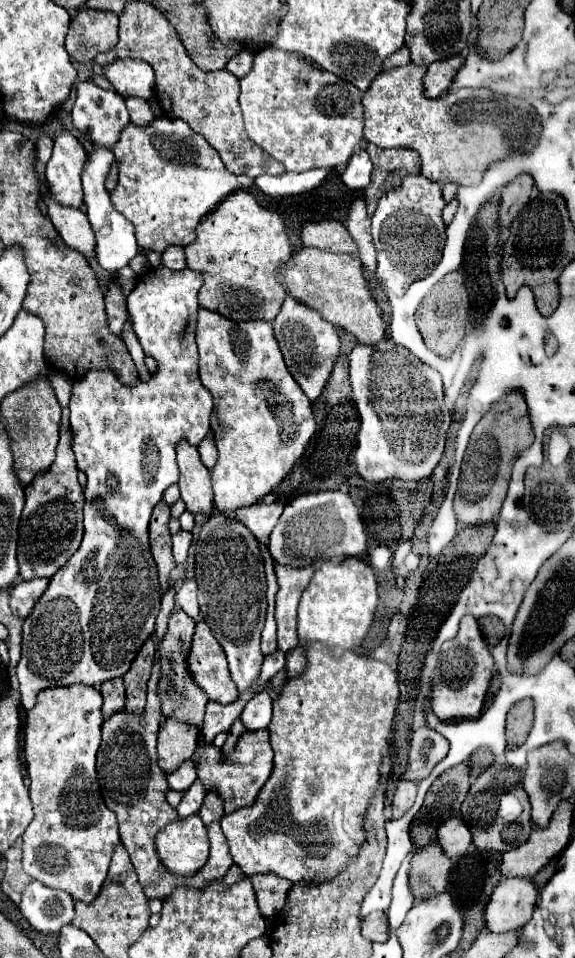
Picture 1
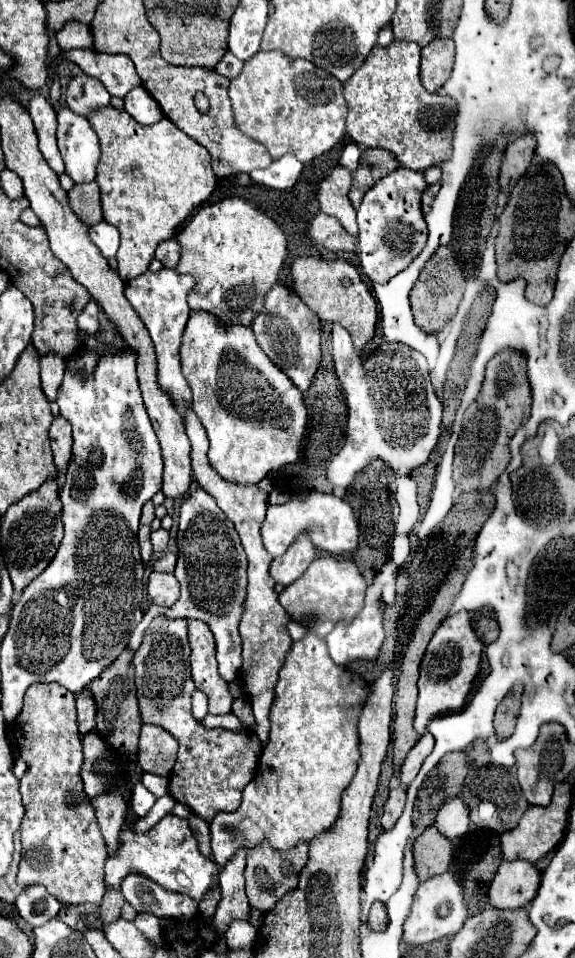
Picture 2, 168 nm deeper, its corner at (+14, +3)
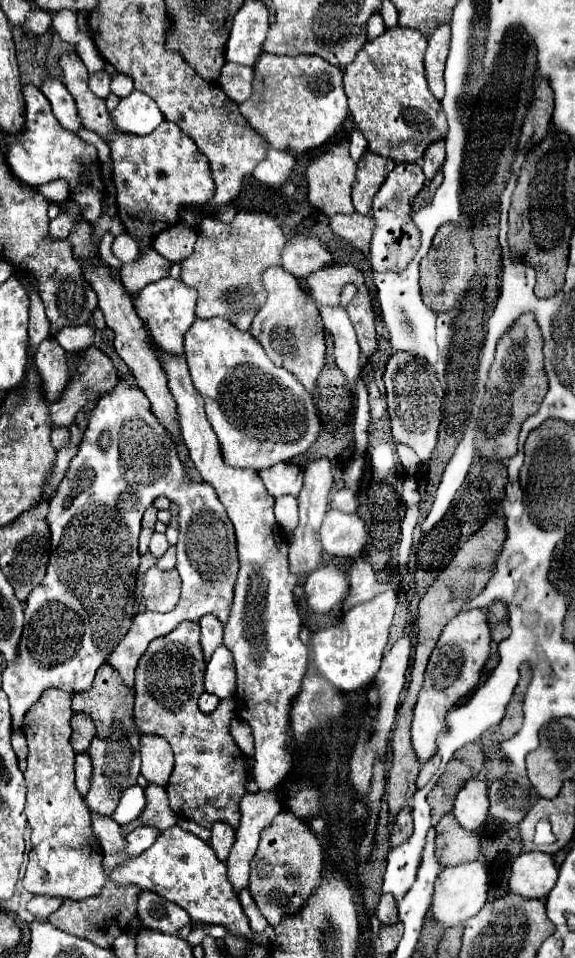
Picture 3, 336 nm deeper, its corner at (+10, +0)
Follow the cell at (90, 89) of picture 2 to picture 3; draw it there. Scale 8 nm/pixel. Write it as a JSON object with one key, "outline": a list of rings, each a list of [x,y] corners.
{"outline":[[[106,71],[90,73],[90,91],[104,99],[110,93],[110,75]]]}

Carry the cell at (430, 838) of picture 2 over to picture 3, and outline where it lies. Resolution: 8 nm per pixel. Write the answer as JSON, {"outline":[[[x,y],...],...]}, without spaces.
{"outline":[[[446,813],[436,825],[436,855],[444,867],[458,865],[482,855],[480,835],[464,829],[452,813]]]}

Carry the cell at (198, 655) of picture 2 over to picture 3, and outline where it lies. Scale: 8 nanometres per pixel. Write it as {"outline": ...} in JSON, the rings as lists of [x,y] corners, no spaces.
{"outline":[[[204,615],[200,619],[200,627],[202,627],[202,649],[204,649],[204,657],[208,661],[208,657],[222,645],[222,623],[214,617],[214,615]]]}

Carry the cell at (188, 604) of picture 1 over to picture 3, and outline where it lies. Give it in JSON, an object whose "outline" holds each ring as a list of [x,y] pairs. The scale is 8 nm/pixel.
{"outline":[[[152,567],[144,573],[144,605],[148,611],[168,613],[180,599],[180,575],[176,569],[162,571]]]}

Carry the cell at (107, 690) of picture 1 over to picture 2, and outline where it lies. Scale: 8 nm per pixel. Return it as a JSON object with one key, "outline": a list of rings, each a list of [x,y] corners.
{"outline":[[[88,688],[80,690],[76,696],[76,710],[78,710],[78,728],[80,734],[86,734],[96,728],[96,702]]]}

